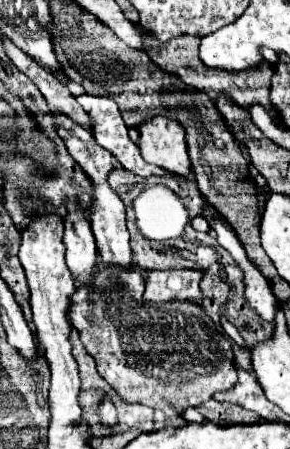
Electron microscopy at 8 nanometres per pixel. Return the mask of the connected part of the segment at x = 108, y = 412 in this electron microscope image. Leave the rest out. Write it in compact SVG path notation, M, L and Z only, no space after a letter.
M103 400L103 404L99 404L99 416L107 426L111 426L117 420L117 410L115 406L111 406L109 400Z

